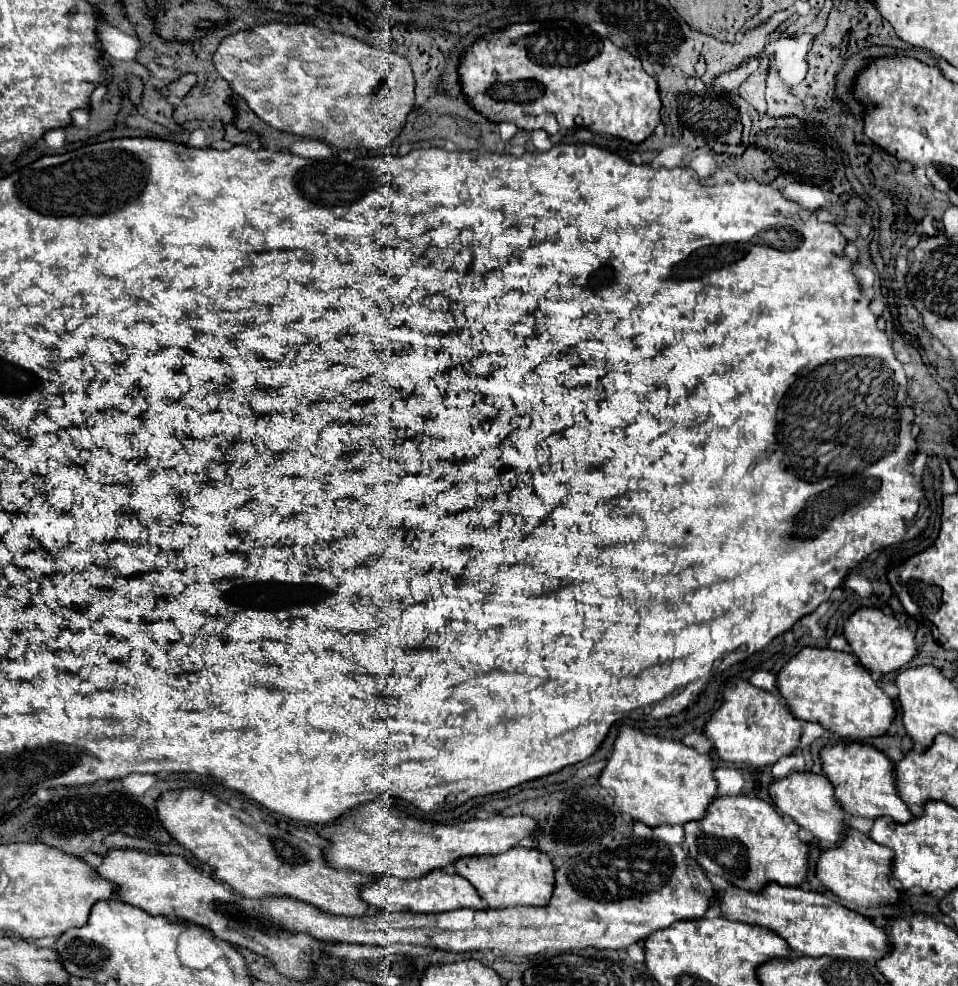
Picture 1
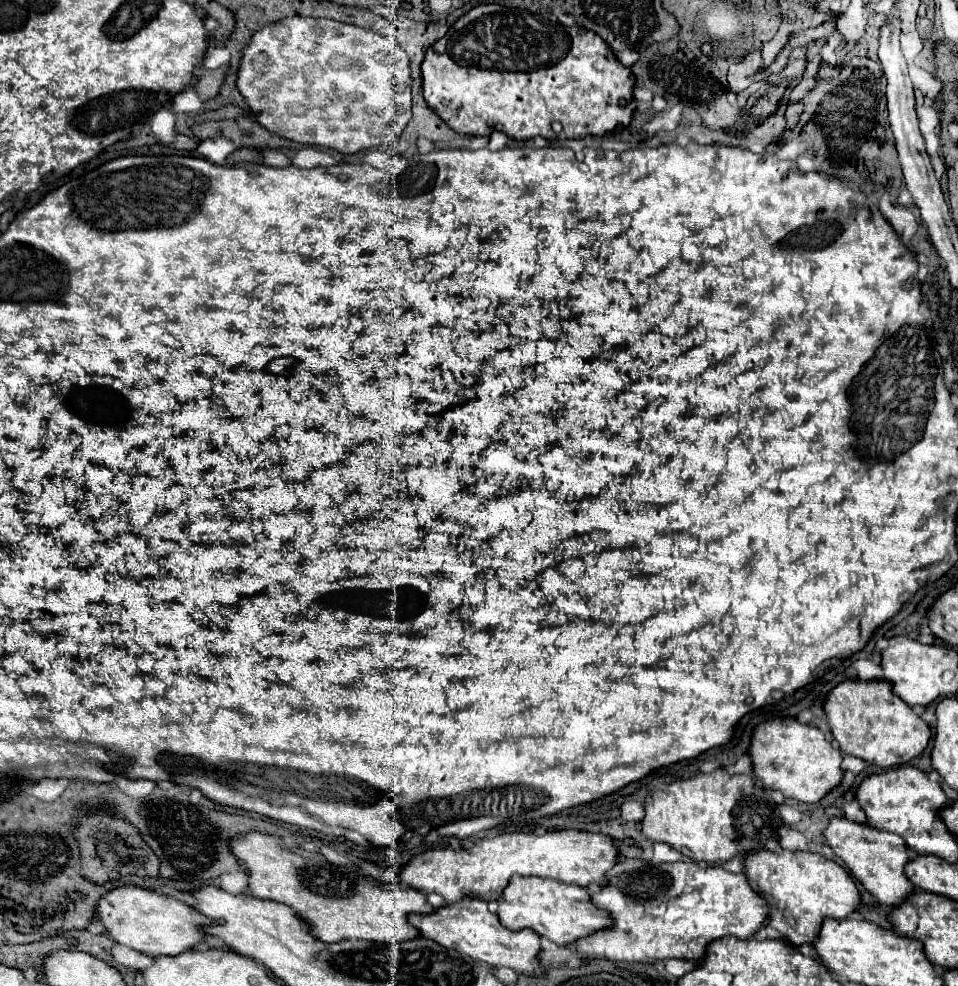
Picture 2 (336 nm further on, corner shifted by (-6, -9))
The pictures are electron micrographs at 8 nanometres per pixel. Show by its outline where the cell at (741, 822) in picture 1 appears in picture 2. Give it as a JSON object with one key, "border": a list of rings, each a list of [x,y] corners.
{"border":[[[751,851],[743,855],[745,875],[753,891],[769,903],[769,927],[781,931],[793,945],[813,945],[825,919],[847,919],[857,911],[861,897],[849,873],[835,861],[803,851]]]}

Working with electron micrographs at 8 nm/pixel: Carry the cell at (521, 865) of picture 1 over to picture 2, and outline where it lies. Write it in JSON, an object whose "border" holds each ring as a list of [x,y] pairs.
{"border":[[[513,879],[499,899],[499,919],[511,931],[533,929],[555,945],[571,945],[581,937],[613,925],[609,911],[595,907],[585,887],[565,885],[553,879]]]}

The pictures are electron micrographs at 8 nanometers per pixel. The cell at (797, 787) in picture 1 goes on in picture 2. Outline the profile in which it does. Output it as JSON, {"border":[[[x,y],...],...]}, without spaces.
{"border":[[[845,817],[831,819],[825,829],[825,841],[833,849],[833,853],[847,865],[851,875],[863,883],[863,887],[879,899],[879,903],[889,907],[899,907],[913,891],[913,883],[905,875],[905,865],[909,863],[907,845],[899,835],[877,831],[869,825],[859,825]]]}

